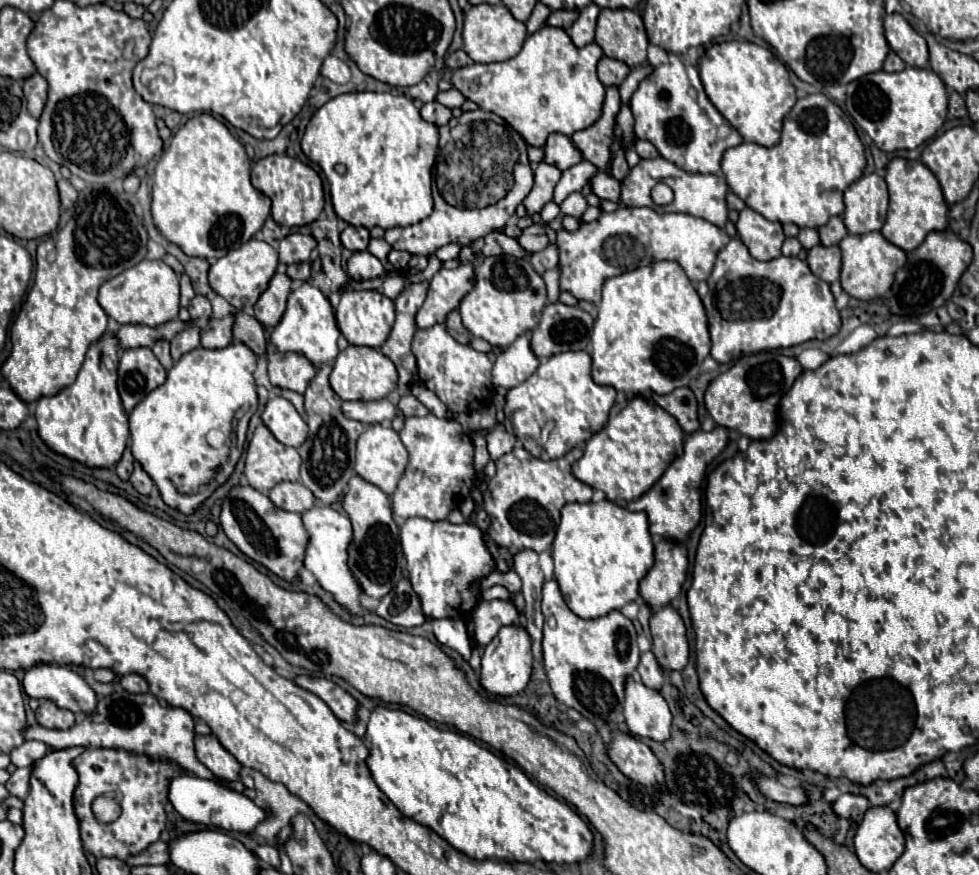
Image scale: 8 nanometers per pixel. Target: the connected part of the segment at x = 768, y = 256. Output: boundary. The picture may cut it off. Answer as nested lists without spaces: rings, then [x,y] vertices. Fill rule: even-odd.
[[[743,208],[739,212],[737,234],[753,258],[767,262],[781,256],[781,244],[785,240],[781,224],[765,220],[755,210]]]

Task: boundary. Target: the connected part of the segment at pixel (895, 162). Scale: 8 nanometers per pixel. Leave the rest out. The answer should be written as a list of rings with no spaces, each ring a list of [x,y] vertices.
[[[907,158],[889,160],[885,170],[885,182],[889,188],[889,212],[881,234],[889,242],[903,248],[905,252],[911,252],[925,240],[929,232],[947,228],[947,202],[943,200],[937,178],[923,162]]]

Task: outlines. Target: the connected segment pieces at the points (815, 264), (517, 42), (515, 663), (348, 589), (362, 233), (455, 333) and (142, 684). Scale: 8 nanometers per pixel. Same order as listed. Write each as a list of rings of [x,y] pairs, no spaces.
[[[813,246],[807,250],[807,264],[811,272],[825,280],[825,282],[835,282],[839,280],[841,272],[841,248],[839,246]]]
[[[479,4],[465,12],[463,26],[463,50],[475,62],[503,62],[519,54],[523,42],[527,38],[525,22],[519,22],[511,16],[511,12],[503,4]]]
[[[503,626],[497,636],[485,646],[483,658],[481,658],[481,684],[487,692],[499,694],[499,696],[513,696],[527,688],[527,682],[533,672],[533,654],[531,654],[531,638],[529,632],[519,626]]]
[[[315,506],[301,514],[303,526],[309,534],[309,542],[305,548],[305,560],[303,566],[313,572],[313,576],[319,580],[319,584],[329,590],[339,604],[343,604],[353,614],[363,614],[363,606],[359,602],[361,588],[351,576],[347,568],[347,544],[351,544],[351,522],[343,512],[333,510],[331,506]]]
[[[347,226],[343,232],[341,232],[341,244],[351,250],[351,252],[357,252],[357,250],[365,250],[367,244],[369,244],[369,230],[363,228],[363,226]]]
[[[451,310],[447,314],[447,320],[445,320],[445,326],[447,326],[447,332],[461,344],[469,344],[469,332],[465,330],[463,322],[461,322],[461,316],[457,310]]]
[[[139,674],[123,676],[123,678],[121,678],[121,686],[123,686],[123,690],[127,690],[127,692],[131,692],[131,694],[145,694],[145,692],[149,692],[147,680],[145,680],[143,676],[139,676]]]

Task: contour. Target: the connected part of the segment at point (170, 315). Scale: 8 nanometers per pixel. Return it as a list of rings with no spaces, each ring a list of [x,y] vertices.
[[[141,260],[99,288],[99,304],[119,324],[145,324],[157,328],[167,320],[177,318],[179,276],[161,260]]]

